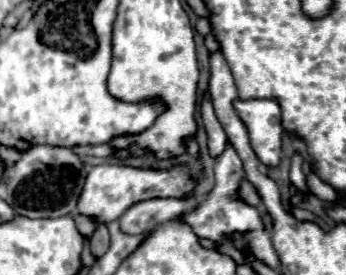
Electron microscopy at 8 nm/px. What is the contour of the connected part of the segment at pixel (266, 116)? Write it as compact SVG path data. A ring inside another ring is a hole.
M236 100L234 108L250 134L252 150L266 168L274 168L280 162L282 124L280 108L274 100Z

